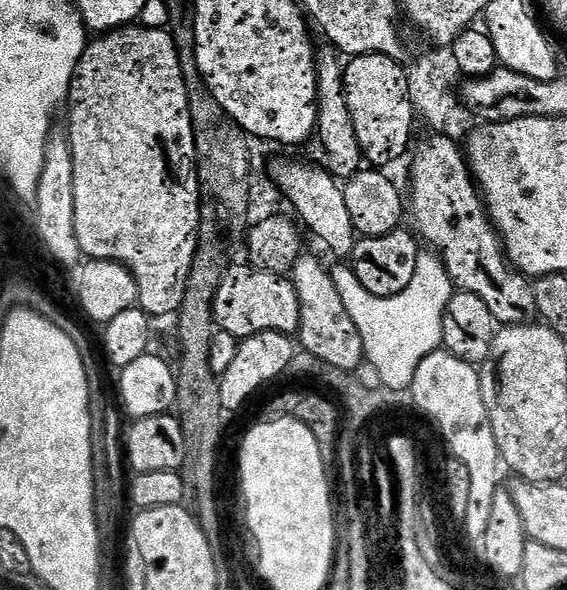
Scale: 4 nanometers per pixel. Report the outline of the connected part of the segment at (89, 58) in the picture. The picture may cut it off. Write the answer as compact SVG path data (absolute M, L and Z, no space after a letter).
M132 23L125 25L121 29L113 29L104 32L102 35L88 44L86 51L81 55L81 59L77 63L77 67L73 71L73 79L71 86L67 92L67 99L65 102L65 110L67 109L67 130L66 136L71 143L71 154L73 155L73 223L77 227L77 243L79 244L80 254L84 258L94 259L96 261L120 261L121 264L126 265L127 269L135 276L137 283L137 291L139 292L139 300L137 302L138 308L144 309L152 318L167 317L170 315L178 314L181 303L185 299L185 287L187 286L187 276L193 267L193 259L195 252L199 246L199 231L201 228L201 221L199 222L199 193L201 197L201 186L199 184L199 171L197 162L195 160L195 136L193 135L193 123L191 122L191 108L189 107L189 99L187 98L187 88L185 87L185 79L181 71L181 59L179 52L175 46L175 38L166 28L164 29L151 29L148 26L140 23Z

